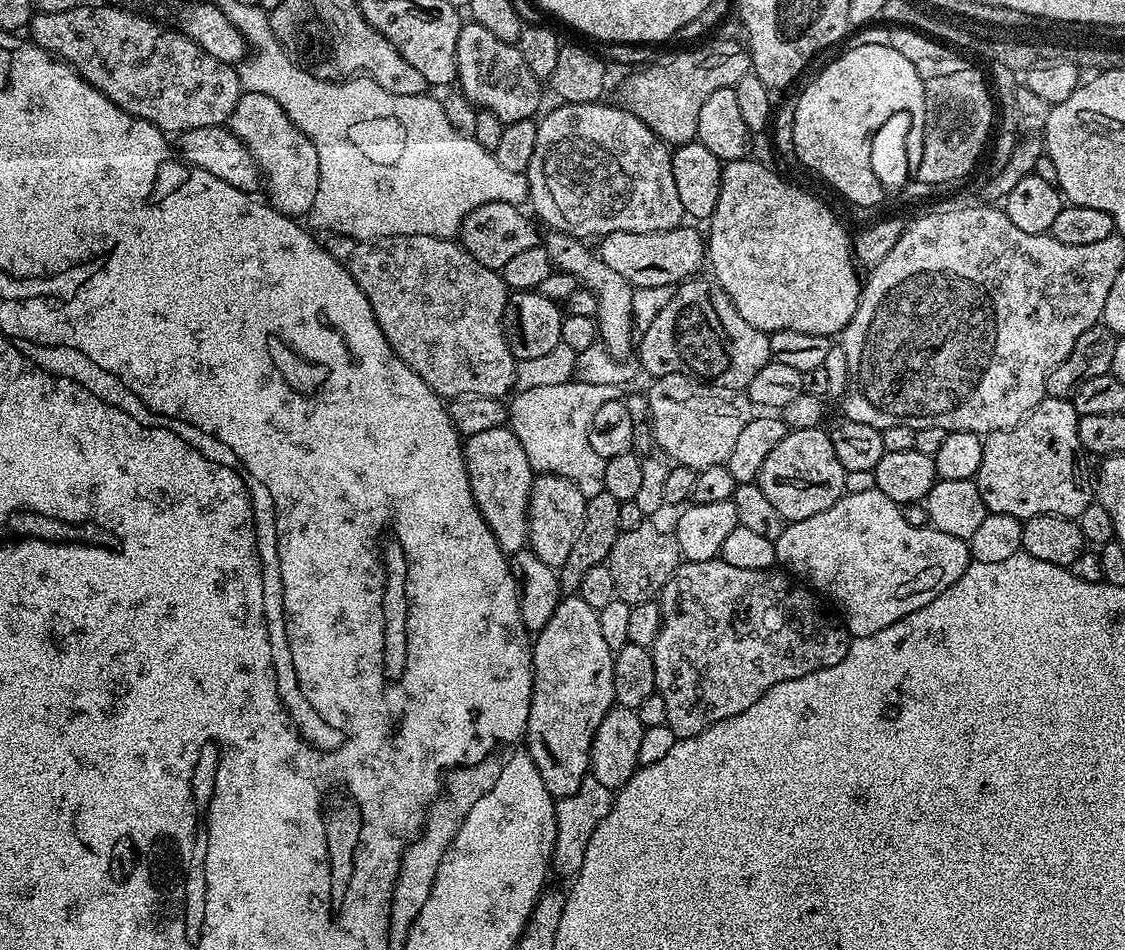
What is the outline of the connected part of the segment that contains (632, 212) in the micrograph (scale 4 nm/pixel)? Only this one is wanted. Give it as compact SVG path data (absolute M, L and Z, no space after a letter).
M557 103L553 112L539 117L538 142L530 157L528 200L549 229L581 238L599 238L617 232L665 232L681 227L685 219L682 202L678 202L678 186L674 186L672 152L669 145L647 128L634 114L615 103Z

